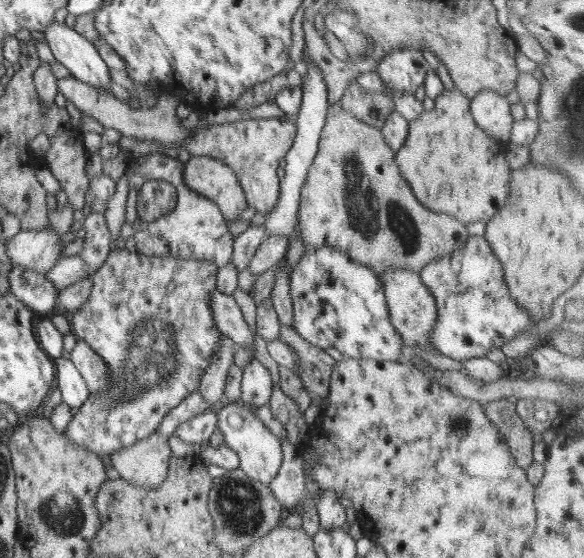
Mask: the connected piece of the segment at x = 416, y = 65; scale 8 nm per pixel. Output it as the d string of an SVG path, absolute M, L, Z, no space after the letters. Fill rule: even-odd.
M394 50L379 62L376 72L383 81L387 82L388 94L415 92L424 84L428 62L421 50Z

